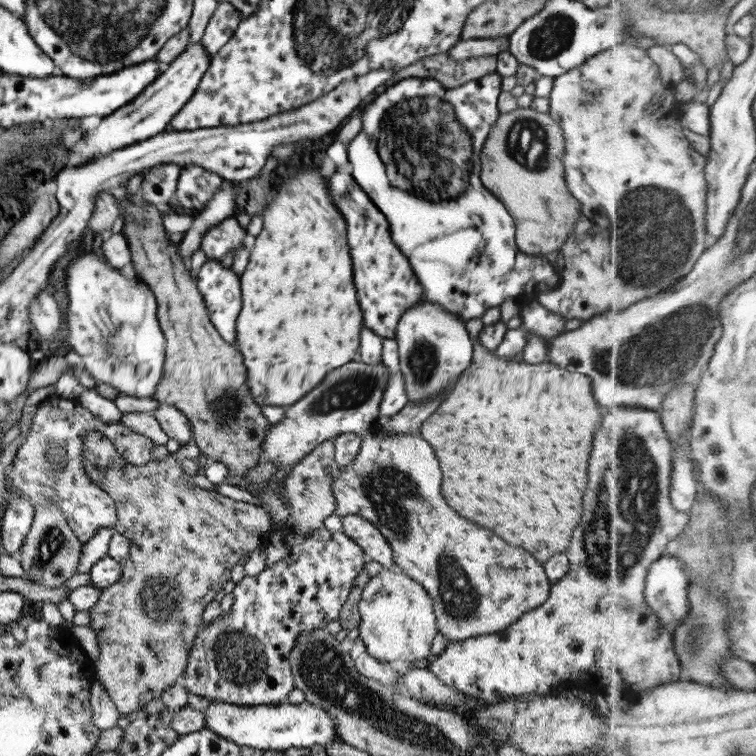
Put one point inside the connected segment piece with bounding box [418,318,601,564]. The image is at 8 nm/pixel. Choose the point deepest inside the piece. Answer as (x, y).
(512, 439)

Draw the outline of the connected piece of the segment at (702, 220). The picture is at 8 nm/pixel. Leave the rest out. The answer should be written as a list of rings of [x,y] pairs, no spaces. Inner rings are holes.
[[[631,37],[631,42],[626,41],[623,43],[623,46],[620,48],[608,48],[605,51],[599,52],[597,55],[585,60],[581,65],[576,66],[576,68],[571,68],[568,72],[561,74],[560,76],[555,77],[552,80],[552,86],[549,91],[549,95],[547,95],[548,100],[548,112],[546,113],[558,126],[561,128],[561,134],[563,136],[563,140],[565,140],[563,151],[563,156],[561,162],[563,162],[563,170],[565,170],[565,188],[571,194],[571,197],[575,198],[579,204],[581,204],[581,210],[579,211],[579,218],[575,221],[575,225],[573,225],[573,231],[567,235],[565,241],[559,250],[556,251],[557,259],[555,264],[553,264],[553,270],[555,270],[555,274],[559,276],[559,282],[555,287],[551,287],[549,289],[545,289],[541,292],[537,293],[536,300],[538,301],[543,308],[546,308],[548,311],[552,311],[553,314],[557,314],[557,316],[561,316],[563,319],[577,318],[577,320],[589,320],[592,316],[607,312],[607,311],[622,311],[623,308],[629,308],[631,304],[635,304],[635,302],[639,302],[643,299],[648,299],[650,296],[655,296],[663,292],[664,290],[669,289],[675,282],[681,280],[683,277],[686,277],[691,271],[693,271],[693,267],[696,266],[697,261],[701,258],[701,255],[704,254],[706,250],[708,250],[711,239],[708,234],[708,177],[705,176],[705,165],[707,165],[708,157],[702,156],[699,152],[696,152],[693,149],[693,146],[689,144],[689,140],[683,136],[683,132],[681,132],[681,124],[675,120],[675,116],[673,116],[673,112],[676,112],[675,109],[675,94],[669,90],[667,92],[667,86],[663,84],[663,80],[660,74],[659,65],[657,65],[648,54],[647,50],[641,50],[639,46],[637,46],[635,40]],[[611,252],[617,252],[617,260],[619,260],[619,252],[621,252],[621,266],[617,264],[617,266],[611,266],[611,264],[605,264],[605,260],[609,262],[611,260]]]

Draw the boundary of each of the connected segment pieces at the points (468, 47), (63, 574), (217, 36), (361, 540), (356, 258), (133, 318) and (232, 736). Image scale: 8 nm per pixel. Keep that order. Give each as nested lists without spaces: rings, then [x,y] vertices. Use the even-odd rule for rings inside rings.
[[[506,37],[493,39],[470,39],[458,41],[447,51],[446,58],[452,62],[462,62],[479,56],[497,56],[508,49]]]
[[[45,499],[33,509],[32,524],[17,555],[21,568],[30,579],[29,582],[33,584],[51,589],[62,587],[62,583],[77,573],[76,567],[82,543],[72,534],[61,509],[53,505],[53,499]]]
[[[229,2],[217,3],[200,39],[202,50],[209,59],[229,41],[239,21],[239,12]]]
[[[355,515],[342,516],[341,525],[341,532],[361,548],[367,560],[379,563],[383,569],[395,569],[391,548],[375,526]]]
[[[330,168],[326,173],[326,188],[329,200],[341,212],[345,222],[347,250],[353,264],[353,286],[357,302],[361,308],[362,326],[372,330],[381,338],[395,338],[395,327],[406,308],[421,301],[422,288],[408,260],[401,254],[396,244],[389,238],[387,220],[379,212],[369,196],[357,187],[348,173],[337,172]]]
[[[86,248],[78,250],[77,257],[73,258],[67,268],[65,268],[65,295],[67,295],[67,314],[65,314],[65,330],[67,327],[67,346],[69,350],[81,357],[83,368],[87,370],[89,376],[96,382],[109,384],[119,393],[133,397],[133,398],[152,398],[153,392],[161,378],[163,372],[163,362],[165,341],[156,320],[156,302],[153,293],[143,284],[143,280],[134,276],[134,279],[125,278],[122,276],[118,269],[110,267],[103,259],[97,258],[95,254],[86,251]]]
[[[303,701],[299,704],[288,702],[279,705],[242,707],[229,703],[210,702],[203,711],[204,728],[217,736],[237,744],[264,751],[284,751],[289,746],[297,748],[323,747],[331,739],[339,739],[335,732],[333,718],[318,706]]]

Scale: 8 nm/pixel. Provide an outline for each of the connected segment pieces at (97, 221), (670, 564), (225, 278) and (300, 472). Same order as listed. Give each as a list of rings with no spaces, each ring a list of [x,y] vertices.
[[[99,191],[95,195],[94,207],[89,220],[89,230],[108,234],[114,231],[120,219],[119,206],[115,202],[113,191]]]
[[[665,554],[649,570],[646,601],[669,630],[674,631],[689,617],[689,586],[689,574],[677,556]]]
[[[207,259],[207,261],[201,264],[199,271],[196,275],[197,290],[203,296],[205,306],[207,306],[208,318],[210,323],[214,326],[215,330],[219,333],[219,336],[228,342],[230,345],[237,348],[235,344],[235,322],[238,316],[238,312],[241,308],[241,294],[240,294],[240,282],[239,277],[233,273],[230,267],[223,267],[216,259]]]
[[[330,442],[317,445],[308,455],[289,468],[283,480],[283,490],[291,508],[285,524],[298,536],[311,537],[315,530],[324,526],[325,518],[331,515],[335,508],[335,498],[331,495],[331,483],[339,475],[340,469],[333,456],[333,445]]]

